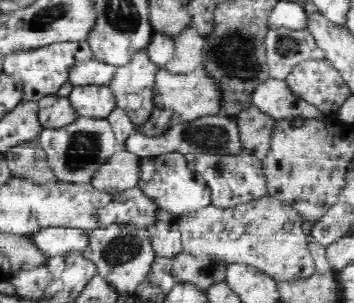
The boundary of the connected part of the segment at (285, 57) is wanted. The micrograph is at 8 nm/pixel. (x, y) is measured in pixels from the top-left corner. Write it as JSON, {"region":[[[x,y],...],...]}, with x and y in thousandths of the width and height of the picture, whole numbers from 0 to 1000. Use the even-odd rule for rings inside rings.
{"region":[[[757,99],[746,125],[754,257],[805,267],[831,218],[856,205],[915,201],[918,168],[907,165],[887,125],[862,99]]]}

